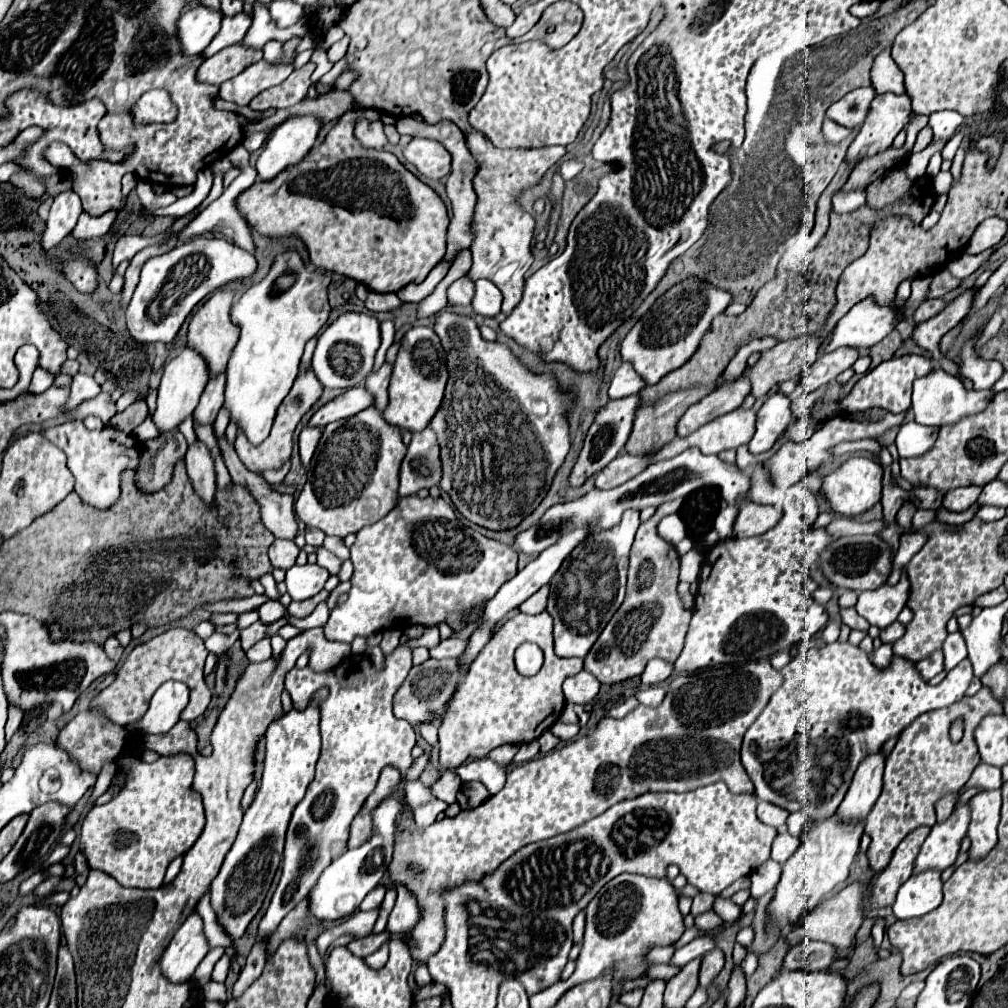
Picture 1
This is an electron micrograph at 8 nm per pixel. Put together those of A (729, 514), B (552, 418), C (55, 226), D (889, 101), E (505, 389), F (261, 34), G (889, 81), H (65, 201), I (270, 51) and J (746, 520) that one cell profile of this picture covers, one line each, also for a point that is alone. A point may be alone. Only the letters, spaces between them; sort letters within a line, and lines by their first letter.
A
B E
C H
D
F
G
I
J

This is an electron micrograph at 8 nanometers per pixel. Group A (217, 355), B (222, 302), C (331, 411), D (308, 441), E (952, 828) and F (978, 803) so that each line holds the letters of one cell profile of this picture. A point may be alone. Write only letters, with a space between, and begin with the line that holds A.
A B
C
D
E
F

